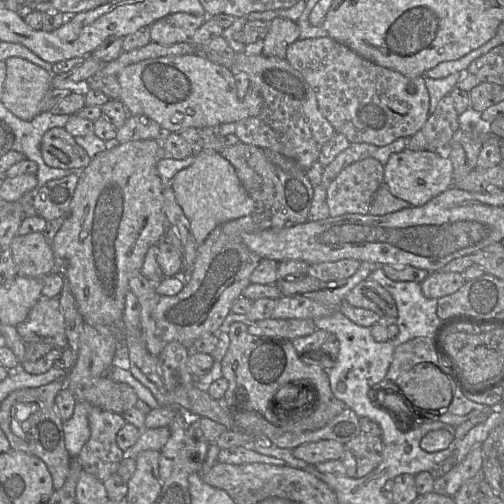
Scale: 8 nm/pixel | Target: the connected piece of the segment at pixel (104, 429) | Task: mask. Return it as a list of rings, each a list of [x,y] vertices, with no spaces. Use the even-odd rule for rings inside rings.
[[[91,406],[88,411],[90,437],[77,455],[82,469],[104,482],[117,473],[125,452],[116,443],[118,431],[126,424],[121,414]]]

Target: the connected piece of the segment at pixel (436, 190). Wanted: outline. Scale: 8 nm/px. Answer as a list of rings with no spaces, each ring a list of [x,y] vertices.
[[[405,150],[392,154],[385,165],[384,185],[392,195],[419,207],[453,185],[453,165],[445,153]]]

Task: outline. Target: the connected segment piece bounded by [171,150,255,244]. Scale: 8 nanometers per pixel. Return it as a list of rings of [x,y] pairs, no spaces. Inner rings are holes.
[[[216,151],[195,153],[195,161],[171,181],[176,200],[183,209],[197,243],[203,243],[220,224],[252,214],[254,200],[241,184],[234,166]]]

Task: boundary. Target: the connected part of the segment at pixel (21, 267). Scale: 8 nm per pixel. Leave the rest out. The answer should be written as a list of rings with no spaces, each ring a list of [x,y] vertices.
[[[43,232],[16,235],[10,245],[11,253],[17,267],[17,275],[43,279],[55,270],[55,261],[51,245],[46,242]]]

